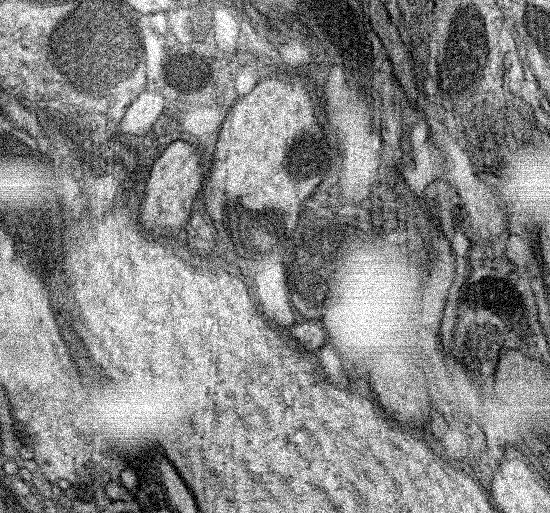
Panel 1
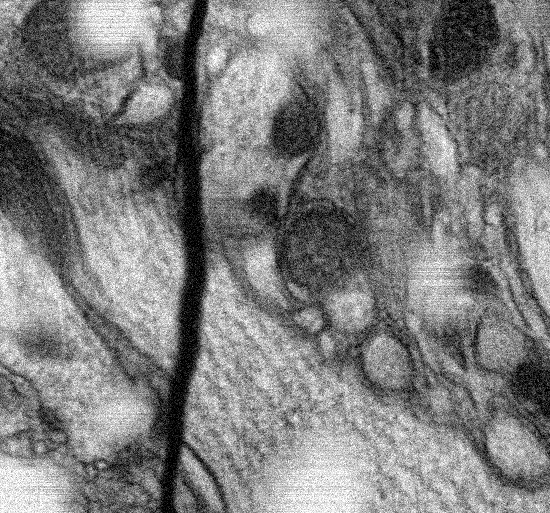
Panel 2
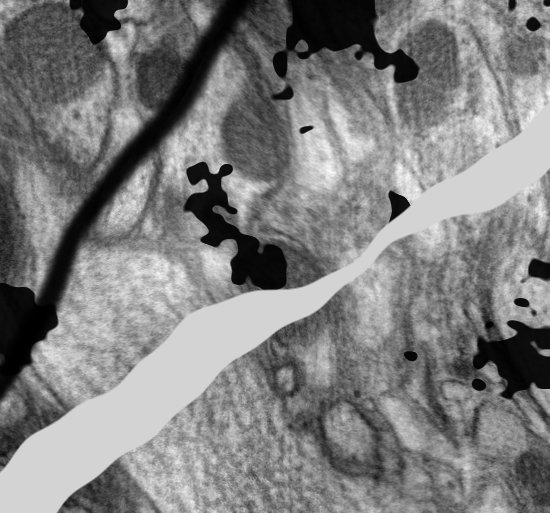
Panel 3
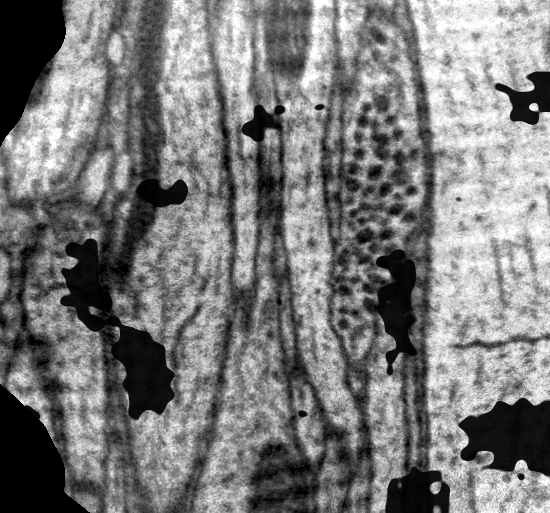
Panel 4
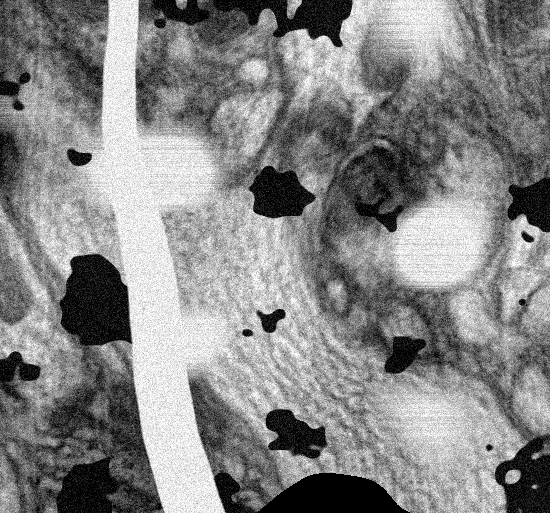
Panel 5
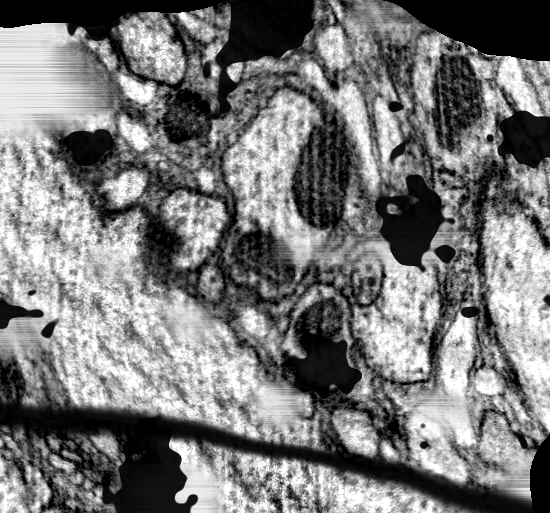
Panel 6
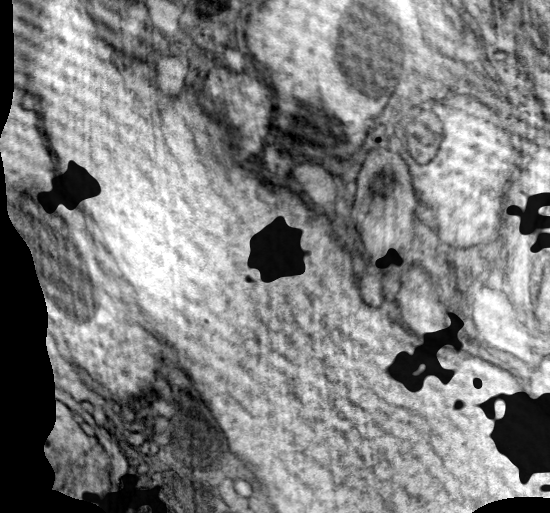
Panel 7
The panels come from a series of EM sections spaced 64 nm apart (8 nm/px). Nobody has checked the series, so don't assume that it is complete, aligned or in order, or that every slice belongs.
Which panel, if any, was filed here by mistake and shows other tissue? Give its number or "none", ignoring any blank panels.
4

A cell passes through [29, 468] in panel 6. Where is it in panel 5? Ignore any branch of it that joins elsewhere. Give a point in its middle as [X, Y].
[25, 471]

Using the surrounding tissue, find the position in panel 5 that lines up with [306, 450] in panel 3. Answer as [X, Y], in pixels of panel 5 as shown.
[372, 363]

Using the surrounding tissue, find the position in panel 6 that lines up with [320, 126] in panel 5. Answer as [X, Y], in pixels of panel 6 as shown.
[261, 271]

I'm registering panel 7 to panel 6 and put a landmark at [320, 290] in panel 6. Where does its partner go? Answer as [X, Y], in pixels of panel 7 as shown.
[379, 157]

